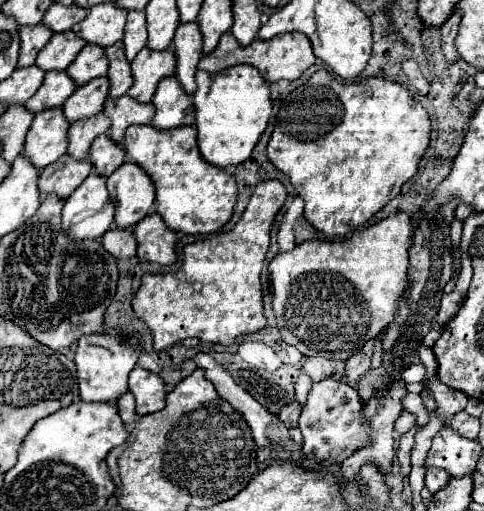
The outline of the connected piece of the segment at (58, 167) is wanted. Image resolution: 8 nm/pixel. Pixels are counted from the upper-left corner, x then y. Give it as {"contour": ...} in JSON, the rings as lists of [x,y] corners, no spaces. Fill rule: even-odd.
{"contour":[[[62,155],[56,163],[48,165],[40,179],[38,179],[38,191],[40,195],[58,195],[62,201],[70,197],[70,193],[82,185],[82,181],[90,175],[92,163],[88,159],[76,161],[68,155]]]}

